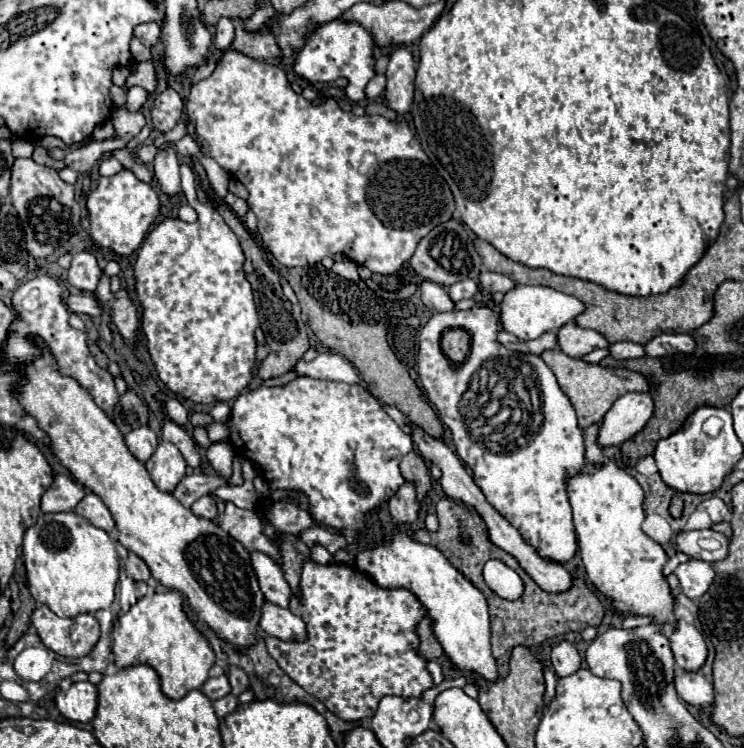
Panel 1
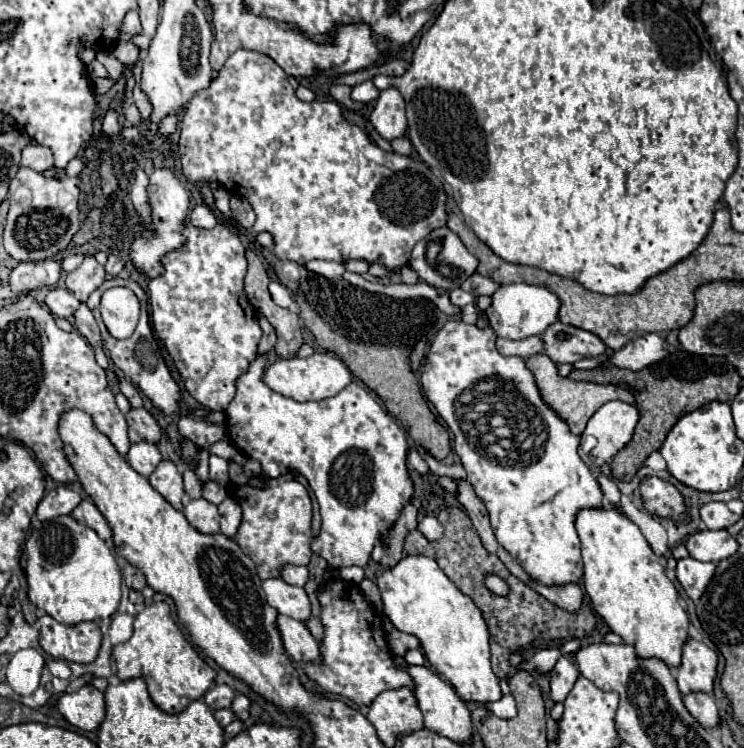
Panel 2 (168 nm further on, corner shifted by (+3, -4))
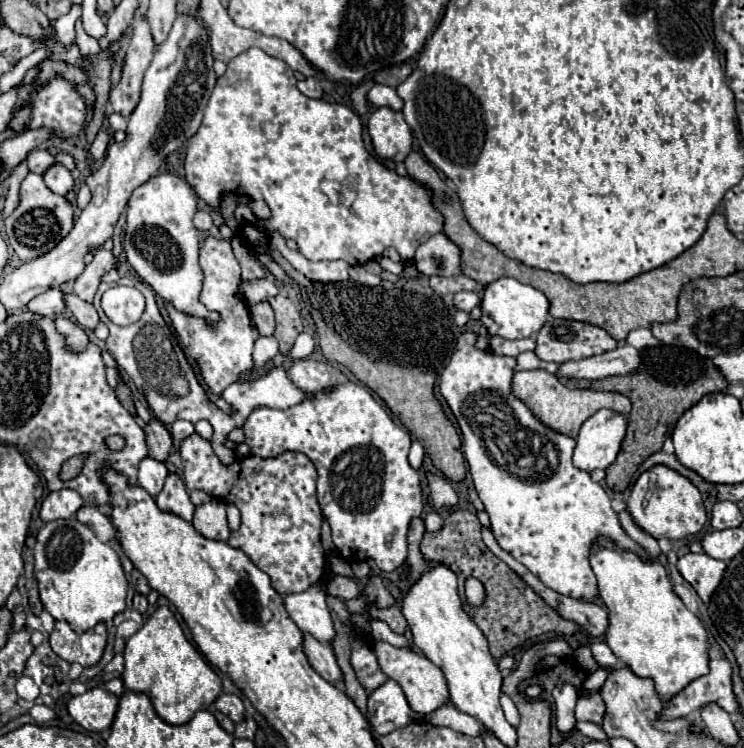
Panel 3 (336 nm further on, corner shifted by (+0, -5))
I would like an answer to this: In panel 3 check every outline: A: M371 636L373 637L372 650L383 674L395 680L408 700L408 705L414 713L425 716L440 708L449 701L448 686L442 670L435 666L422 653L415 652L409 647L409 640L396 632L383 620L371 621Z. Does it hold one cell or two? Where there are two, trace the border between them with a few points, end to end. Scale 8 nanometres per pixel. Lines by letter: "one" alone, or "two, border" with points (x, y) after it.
A: two, border (373, 641), (383, 640), (392, 645), (406, 645), (408, 647)

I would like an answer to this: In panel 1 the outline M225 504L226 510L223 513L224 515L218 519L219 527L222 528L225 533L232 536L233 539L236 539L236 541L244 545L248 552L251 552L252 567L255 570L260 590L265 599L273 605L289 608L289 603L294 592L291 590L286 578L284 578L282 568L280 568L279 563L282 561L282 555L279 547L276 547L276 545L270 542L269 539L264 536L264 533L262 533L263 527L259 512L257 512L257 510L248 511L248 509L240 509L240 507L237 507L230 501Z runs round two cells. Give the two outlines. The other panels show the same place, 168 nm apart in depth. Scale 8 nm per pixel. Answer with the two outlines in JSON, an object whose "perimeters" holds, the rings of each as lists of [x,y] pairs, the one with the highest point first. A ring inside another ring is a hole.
{"perimeters":[[[[225,503],[224,515],[218,519],[219,527],[233,539],[244,545],[248,552],[264,553],[273,561],[281,563],[282,555],[276,547],[262,533],[262,520],[257,510],[240,509],[234,503]]],[[[251,552],[251,563],[265,599],[273,605],[289,608],[294,592],[284,578],[280,564],[259,552]]]]}

